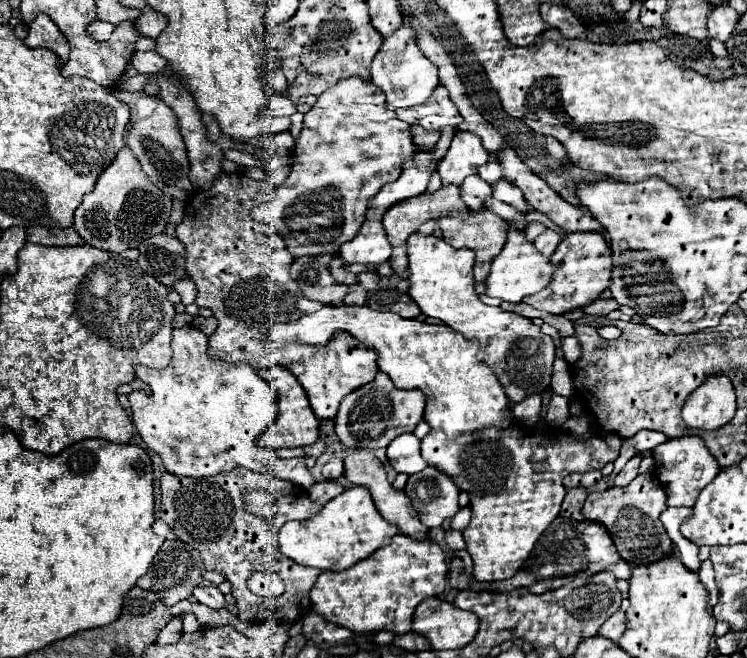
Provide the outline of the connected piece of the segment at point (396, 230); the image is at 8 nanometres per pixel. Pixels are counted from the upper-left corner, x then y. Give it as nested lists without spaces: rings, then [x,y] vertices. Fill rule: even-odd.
[[[446,185],[442,189],[438,189],[436,193],[424,193],[424,195],[418,195],[418,197],[412,197],[412,199],[406,199],[402,201],[400,205],[392,205],[386,215],[384,215],[384,229],[388,233],[388,239],[392,243],[392,257],[390,257],[390,265],[394,269],[396,275],[404,273],[408,269],[408,257],[406,257],[406,241],[412,233],[418,231],[418,227],[430,219],[440,219],[440,217],[458,217],[458,219],[466,219],[470,217],[470,211],[466,209],[466,205],[462,205],[462,201],[458,199],[458,187],[454,185]]]

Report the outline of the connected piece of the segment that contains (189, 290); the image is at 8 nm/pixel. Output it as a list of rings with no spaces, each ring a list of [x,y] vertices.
[[[186,275],[186,277],[178,279],[178,281],[172,285],[172,289],[182,297],[182,303],[184,303],[184,305],[194,303],[196,293],[198,293],[198,289],[196,289],[196,285],[194,285],[194,281],[192,281],[192,277],[190,277],[190,275]]]

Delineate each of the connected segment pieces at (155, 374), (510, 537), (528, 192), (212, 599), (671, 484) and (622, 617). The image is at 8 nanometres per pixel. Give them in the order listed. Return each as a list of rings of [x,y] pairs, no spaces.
[[[182,327],[172,331],[172,361],[164,369],[148,369],[148,367],[136,367],[136,377],[142,379],[150,387],[150,395],[144,391],[132,391],[128,395],[130,411],[134,425],[154,453],[160,455],[164,467],[172,475],[180,477],[210,477],[224,471],[232,471],[236,467],[244,467],[256,473],[274,475],[278,479],[290,479],[292,483],[308,489],[314,479],[310,471],[306,469],[304,459],[280,459],[272,449],[258,447],[256,439],[260,433],[264,433],[270,423],[276,419],[276,397],[266,385],[266,381],[246,363],[224,363],[208,357],[208,337],[196,329],[196,327]]]
[[[490,425],[486,429],[448,439],[442,429],[432,429],[422,439],[422,457],[428,465],[448,473],[458,489],[470,495],[472,521],[462,535],[466,551],[474,561],[472,577],[476,581],[502,581],[514,577],[538,537],[560,513],[566,493],[562,479],[570,473],[602,469],[620,455],[610,449],[600,435],[590,437],[590,441],[582,441],[562,427],[536,431],[538,433],[524,433],[518,425],[510,425],[510,429],[502,433]]]
[[[506,147],[506,149],[498,155],[498,161],[500,161],[502,173],[504,173],[502,179],[506,179],[506,181],[510,181],[512,185],[516,185],[516,187],[524,193],[524,199],[530,203],[532,209],[548,215],[558,227],[562,227],[562,229],[568,231],[568,233],[574,233],[574,231],[596,231],[596,233],[602,233],[602,235],[608,239],[606,229],[602,229],[602,225],[600,225],[584,207],[574,207],[574,205],[570,205],[568,201],[564,201],[554,189],[548,187],[548,183],[546,183],[544,179],[540,179],[536,173],[532,173],[532,171],[528,169],[528,165],[524,165],[524,163],[518,159],[518,155],[514,153],[512,147]]]
[[[210,585],[210,587],[196,587],[194,589],[194,597],[196,597],[196,601],[198,603],[202,603],[202,605],[206,605],[206,607],[210,607],[210,609],[224,609],[226,607],[226,599],[224,599],[224,595],[218,591],[218,587],[214,587],[214,585]]]
[[[696,435],[692,437],[678,437],[678,439],[668,439],[666,443],[658,445],[652,449],[652,457],[656,461],[656,469],[654,475],[660,481],[660,485],[666,491],[668,497],[668,505],[674,507],[694,507],[698,493],[718,475],[720,467],[716,463],[716,459],[710,455],[708,447],[704,445],[704,441]]]
[[[616,611],[602,627],[600,627],[600,631],[598,631],[598,635],[602,635],[602,637],[606,637],[606,639],[610,639],[610,641],[618,641],[620,639],[620,635],[624,633],[624,629],[626,629],[626,613],[624,611]]]

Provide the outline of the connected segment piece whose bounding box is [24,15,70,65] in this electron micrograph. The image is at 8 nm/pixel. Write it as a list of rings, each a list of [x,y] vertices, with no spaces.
[[[38,15],[34,19],[34,23],[28,29],[28,37],[26,37],[24,43],[28,47],[48,47],[48,49],[52,49],[58,55],[60,65],[64,65],[68,61],[70,45],[66,41],[66,37],[60,33],[60,29],[54,25],[54,21],[50,21],[50,17],[46,17],[46,15]]]

